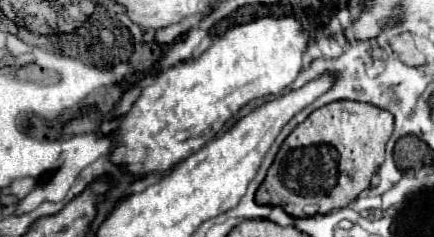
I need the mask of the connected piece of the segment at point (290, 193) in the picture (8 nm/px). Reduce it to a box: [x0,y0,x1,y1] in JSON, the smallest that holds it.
[255,102,393,218]

